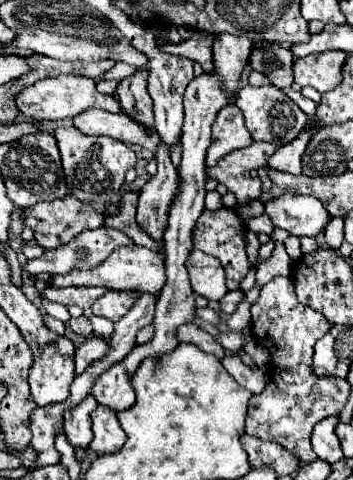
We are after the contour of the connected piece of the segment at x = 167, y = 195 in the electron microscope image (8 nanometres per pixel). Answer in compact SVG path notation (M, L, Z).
M162 140L158 142L154 156L156 156L156 164L158 164L158 174L154 178L150 178L140 192L136 222L152 238L162 240L166 224L168 224L170 204L174 200L174 194L178 192L178 182L176 182L178 174L170 162L170 152L168 152L166 144L162 144Z

